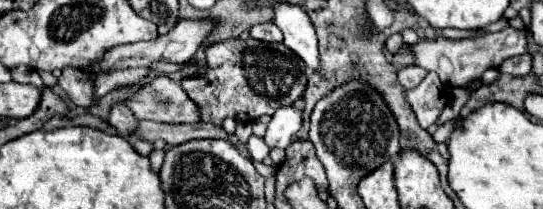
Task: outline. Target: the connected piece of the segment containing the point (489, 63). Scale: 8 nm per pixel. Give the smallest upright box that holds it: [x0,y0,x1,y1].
[411,28,527,86]

